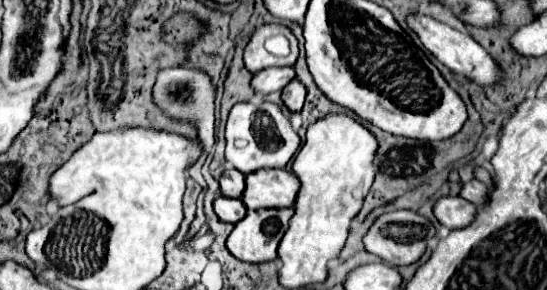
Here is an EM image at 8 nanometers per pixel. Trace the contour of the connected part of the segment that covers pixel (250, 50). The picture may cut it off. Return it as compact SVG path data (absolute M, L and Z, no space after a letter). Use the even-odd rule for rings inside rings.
M264 24L256 28L254 34L250 36L250 42L244 48L244 64L252 74L270 66L292 66L296 58L298 58L296 38L282 24ZM272 36L286 36L286 38L278 38L278 40L288 40L288 44L282 44L286 48L276 52L270 44Z

